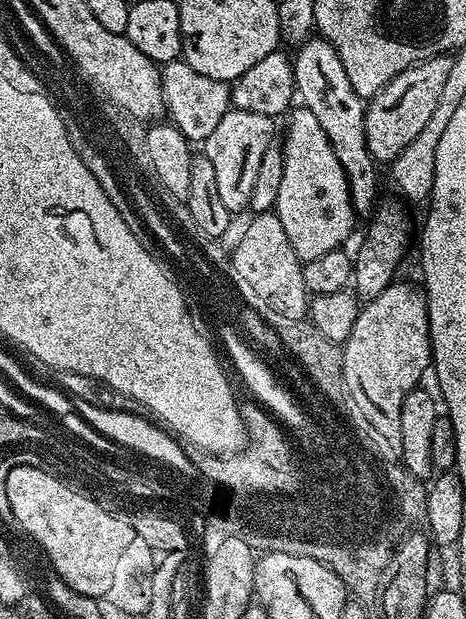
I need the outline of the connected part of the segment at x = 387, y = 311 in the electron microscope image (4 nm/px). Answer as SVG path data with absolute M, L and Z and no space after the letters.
M394 281L378 297L367 300L358 313L358 321L354 321L354 330L344 344L344 360L342 373L345 388L352 394L355 404L362 409L368 421L368 432L378 433L378 441L388 445L390 449L402 450L402 401L412 391L421 386L420 378L429 374L432 365L432 342L430 341L430 325L428 324L428 302L423 290L412 283Z

